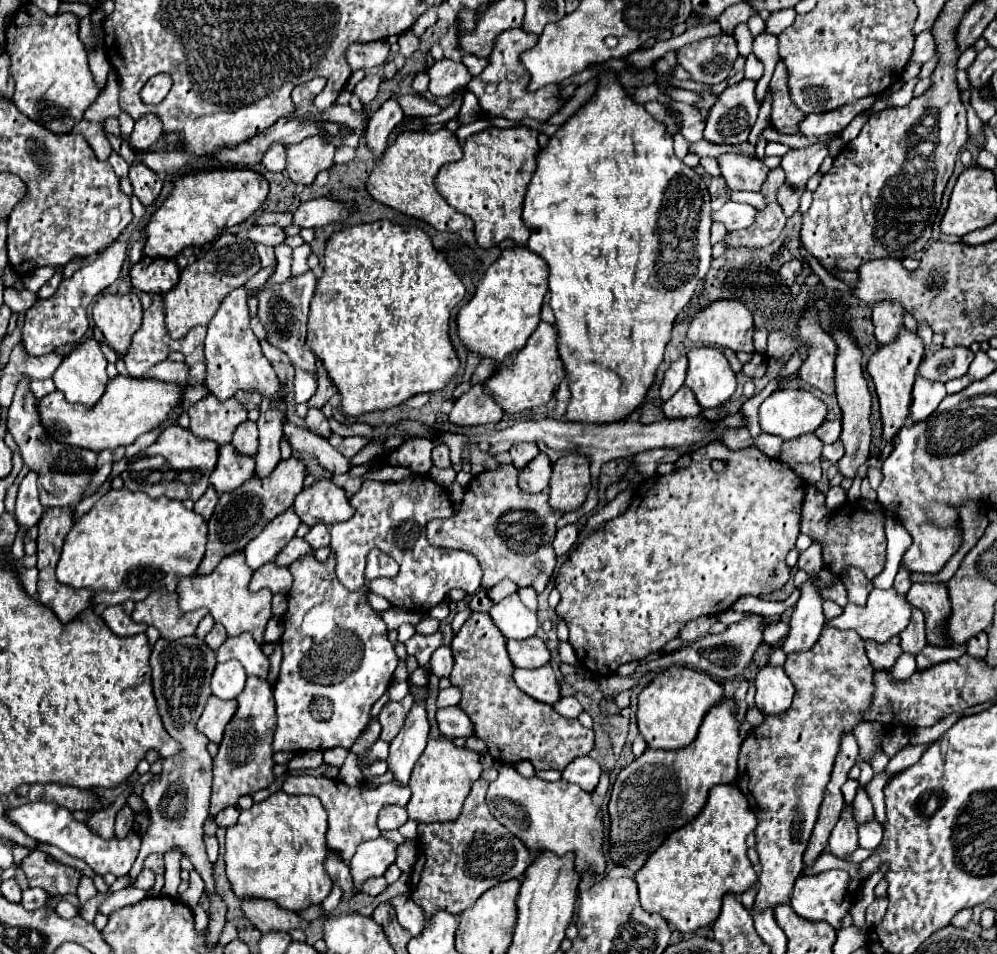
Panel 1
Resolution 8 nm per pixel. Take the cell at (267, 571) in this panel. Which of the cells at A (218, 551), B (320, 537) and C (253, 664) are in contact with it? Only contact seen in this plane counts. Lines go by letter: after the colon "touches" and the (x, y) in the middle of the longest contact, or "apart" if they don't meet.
A: apart
B: apart
C: apart

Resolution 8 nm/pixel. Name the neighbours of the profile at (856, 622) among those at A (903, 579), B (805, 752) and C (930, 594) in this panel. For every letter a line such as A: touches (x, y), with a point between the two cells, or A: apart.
A: touches (897, 591)
B: touches (847, 629)
C: touches (908, 601)

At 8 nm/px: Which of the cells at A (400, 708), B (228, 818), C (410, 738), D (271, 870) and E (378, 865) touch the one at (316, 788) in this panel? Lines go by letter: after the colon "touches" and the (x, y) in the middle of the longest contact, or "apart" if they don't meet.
A: apart
B: apart
C: touches (400, 783)
D: touches (323, 807)
E: touches (359, 844)

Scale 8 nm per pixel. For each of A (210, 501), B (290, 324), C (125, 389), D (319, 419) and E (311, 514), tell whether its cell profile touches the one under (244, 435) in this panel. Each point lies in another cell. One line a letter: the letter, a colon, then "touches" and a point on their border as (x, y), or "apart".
A: apart
B: apart
C: apart
D: apart
E: apart

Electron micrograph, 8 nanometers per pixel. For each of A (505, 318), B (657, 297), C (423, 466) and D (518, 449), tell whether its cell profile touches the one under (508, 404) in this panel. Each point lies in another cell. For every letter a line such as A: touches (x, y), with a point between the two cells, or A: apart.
A: touches (522, 347)
B: touches (558, 351)
C: apart
D: apart

